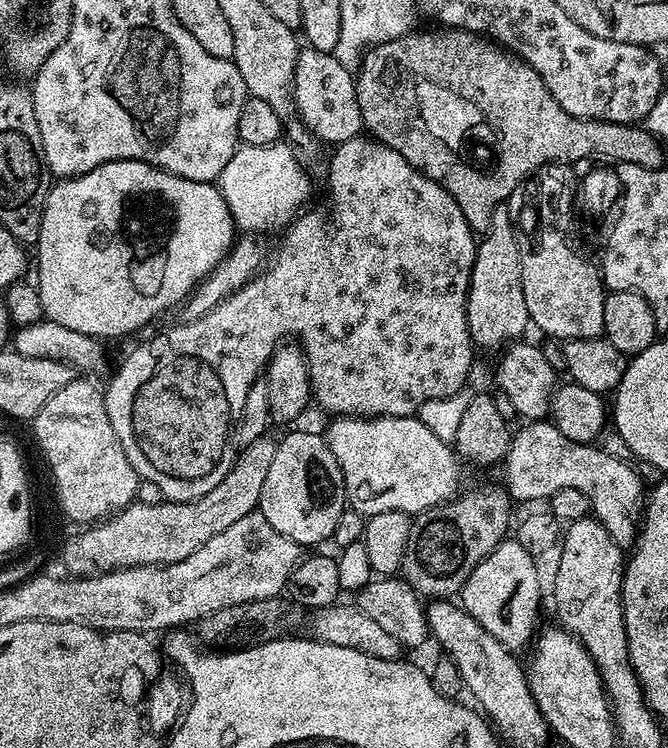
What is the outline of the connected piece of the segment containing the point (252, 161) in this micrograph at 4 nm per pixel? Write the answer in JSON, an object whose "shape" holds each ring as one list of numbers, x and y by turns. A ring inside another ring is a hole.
{"shape":[[283,143,270,146,250,146,245,144,237,147,235,154,226,162,226,170,218,178,218,187,222,198,226,198,226,204,232,214,232,220,237,229,244,234,260,234,275,224,284,226,289,223,305,207,308,195,312,192,312,180,304,173,300,160,292,152,284,152]]}

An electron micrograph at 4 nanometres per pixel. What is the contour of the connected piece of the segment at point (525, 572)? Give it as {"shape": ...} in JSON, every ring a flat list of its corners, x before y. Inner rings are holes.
{"shape":[[505,538,489,556,478,562,478,566,474,566,458,594,461,607,470,614,470,618,474,618,474,622,478,622,486,634,498,638,498,642,502,642,502,646,506,646,513,654,519,653,519,648,527,649,533,643,541,623,540,572,536,564,534,557,515,538]]}

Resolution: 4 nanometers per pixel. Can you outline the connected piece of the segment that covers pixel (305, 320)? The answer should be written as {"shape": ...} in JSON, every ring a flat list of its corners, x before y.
{"shape":[[361,134,352,140,347,140,341,144,335,145,332,161,328,164,328,192,332,195,332,220,327,220,320,212,308,212,304,210,299,213,283,229,284,237,280,240,280,245,276,248,276,253,271,253,270,259,267,261,266,267,257,272,251,280,247,280,238,291,230,294,222,302,218,302,218,306,214,306,214,310,210,310,210,314,202,314,202,318,197,320,188,320,184,324,176,324,173,328,168,328,165,332,157,334,153,340,144,340,124,361,120,364,120,369,116,373,111,373,112,381,109,382,108,388,103,389,104,405,106,406,106,414,110,418,110,426,114,426,114,434,118,434,118,442,122,442,122,450,126,454,126,458,130,462,130,466,134,466,137,476,141,480,149,479,151,482,158,482,159,489,162,490,165,501,173,504,181,504,182,502,190,502,202,498,202,494,210,494,210,490,214,490,214,486,218,486,218,482,222,482,225,469,220,468,220,459,224,456,224,435,233,431,234,425,237,423,240,411,242,410,242,402,246,402,246,394,250,394,250,386,255,380,261,379,262,373,267,369,268,359,272,356,272,351,285,343,289,338,295,337,301,348,304,349,304,356,308,359,308,373,312,379,312,394,315,403,320,403,326,411,332,412,333,417,338,416,411,416,419,413,421,406,426,402,430,402,434,398,446,398,450,394,461,391,465,387,464,384,468,380,468,375,472,372,472,352,474,353,474,345,472,343,472,335,468,329,468,287,470,286,470,274,474,266,474,258,476,257,477,237,472,231,472,227,466,222,466,218,462,214,462,210,458,210,458,202,454,202,454,198,444,187,438,182,434,182,430,178,426,178,414,166,410,166,410,162,406,162,406,158,402,158,402,154,398,154,398,150,390,150,390,146,373,140,367,135]]}

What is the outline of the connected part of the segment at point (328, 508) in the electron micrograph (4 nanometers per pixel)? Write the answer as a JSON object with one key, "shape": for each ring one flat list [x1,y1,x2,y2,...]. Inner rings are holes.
{"shape":[[292,432,276,445,274,462,262,485,259,511,286,538,296,544,320,544,334,534,338,517,344,513,346,497,342,470,323,435]]}

